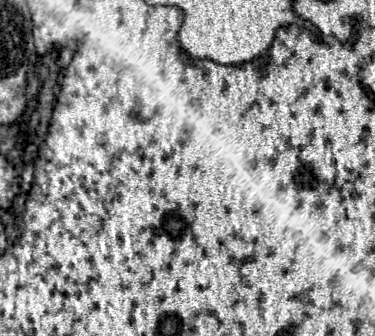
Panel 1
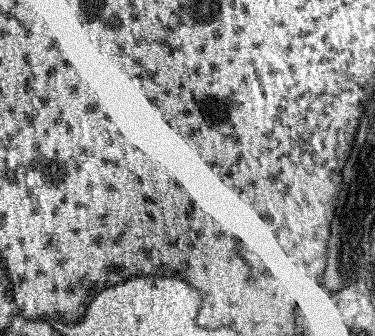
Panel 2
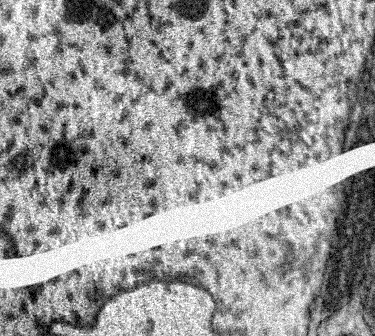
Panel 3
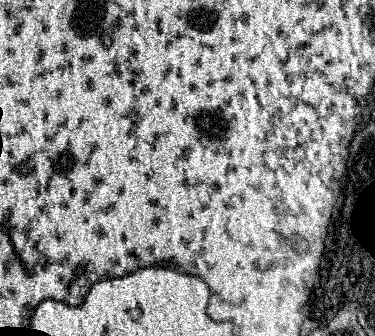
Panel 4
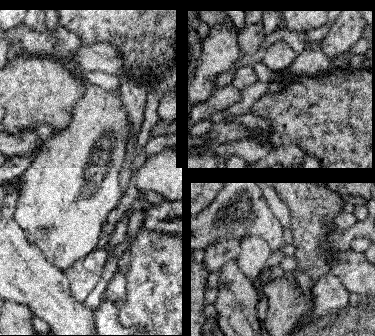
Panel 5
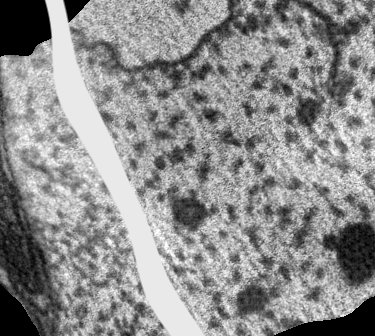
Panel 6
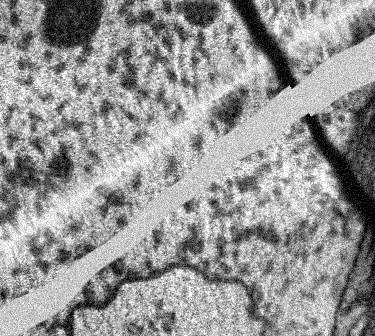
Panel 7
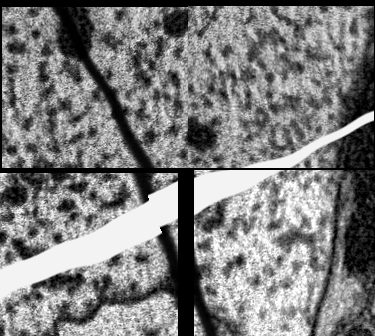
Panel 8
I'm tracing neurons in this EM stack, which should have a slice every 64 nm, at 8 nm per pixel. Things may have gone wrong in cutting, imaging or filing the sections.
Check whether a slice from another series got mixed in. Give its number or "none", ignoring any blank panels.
5

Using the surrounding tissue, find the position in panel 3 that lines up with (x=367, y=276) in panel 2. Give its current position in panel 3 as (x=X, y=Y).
(x=361, y=289)

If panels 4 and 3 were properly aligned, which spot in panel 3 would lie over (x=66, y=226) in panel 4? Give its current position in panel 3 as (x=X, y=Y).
(x=67, y=223)

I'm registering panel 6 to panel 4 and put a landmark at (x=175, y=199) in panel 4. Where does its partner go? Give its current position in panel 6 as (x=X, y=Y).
(x=195, y=130)

